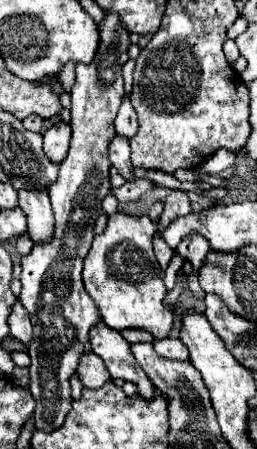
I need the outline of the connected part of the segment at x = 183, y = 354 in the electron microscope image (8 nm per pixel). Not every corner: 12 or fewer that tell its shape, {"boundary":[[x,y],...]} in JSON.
{"boundary":[[179,338],[153,342],[155,352],[169,360],[189,360]]}

